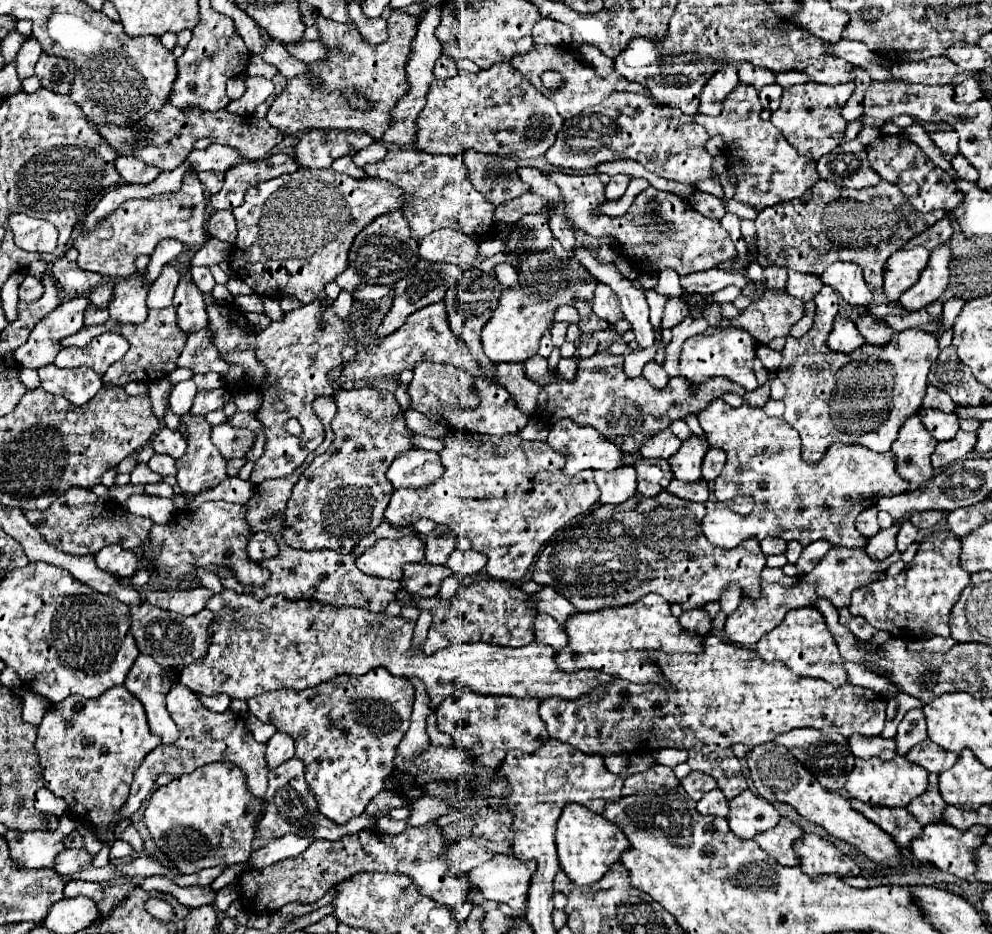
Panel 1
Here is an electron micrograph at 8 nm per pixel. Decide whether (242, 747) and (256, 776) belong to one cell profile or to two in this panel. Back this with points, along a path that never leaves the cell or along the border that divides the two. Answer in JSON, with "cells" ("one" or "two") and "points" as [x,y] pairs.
{"cells":"one","points":[[246,762]]}

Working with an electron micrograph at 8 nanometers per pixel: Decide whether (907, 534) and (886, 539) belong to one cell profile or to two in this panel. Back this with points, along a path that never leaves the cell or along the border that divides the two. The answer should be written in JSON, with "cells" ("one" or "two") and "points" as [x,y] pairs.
{"cells":"two","points":[[897,550],[896,537],[898,536],[899,528],[902,526],[902,523],[906,522],[908,519]]}

